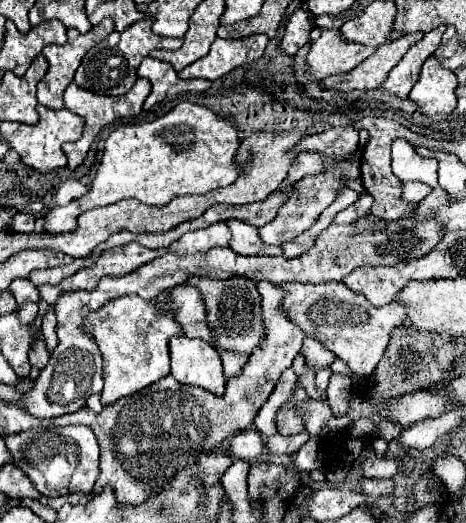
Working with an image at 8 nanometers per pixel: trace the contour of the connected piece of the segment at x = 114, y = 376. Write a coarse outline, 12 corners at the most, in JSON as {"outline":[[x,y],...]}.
{"outline":[[110,300],[84,318],[102,352],[104,406],[170,374],[180,334],[152,302]]}

